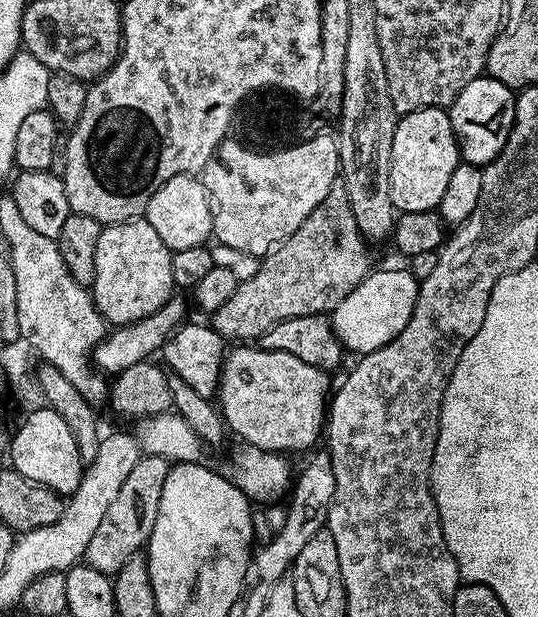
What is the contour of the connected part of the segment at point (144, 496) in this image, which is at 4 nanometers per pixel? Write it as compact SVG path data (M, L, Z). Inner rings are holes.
M140 456L133 471L129 471L125 481L121 483L119 494L113 499L113 503L109 503L101 523L97 523L97 531L93 531L93 537L85 547L82 560L86 565L102 573L114 575L130 557L136 556L144 548L157 519L161 487L167 478L168 468L169 461L166 457Z

